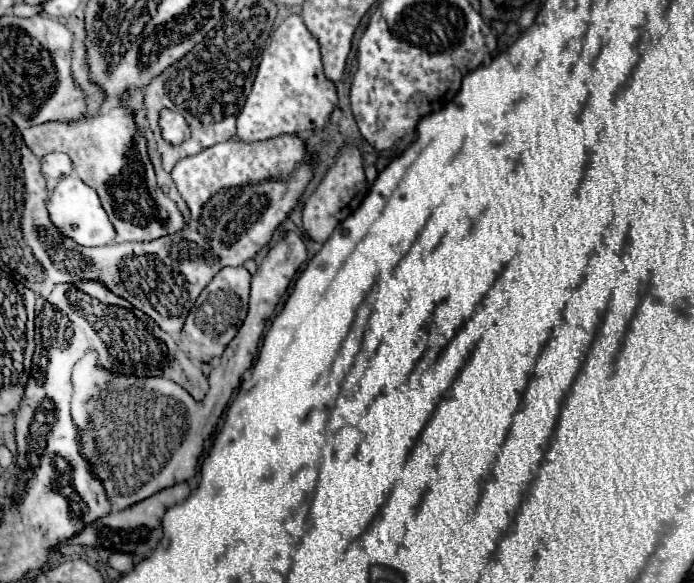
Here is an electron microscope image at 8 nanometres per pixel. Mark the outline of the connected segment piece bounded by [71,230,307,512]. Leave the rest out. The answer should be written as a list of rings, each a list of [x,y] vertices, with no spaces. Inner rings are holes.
[[[291,230],[283,236],[283,240],[269,248],[267,256],[253,274],[247,318],[223,352],[219,366],[209,374],[211,388],[203,402],[195,402],[191,396],[179,394],[177,388],[165,388],[167,382],[163,382],[163,376],[147,378],[109,372],[99,364],[95,350],[87,350],[73,366],[71,416],[73,424],[77,424],[77,430],[81,432],[81,454],[89,460],[93,474],[101,480],[101,484],[105,484],[105,494],[109,496],[113,510],[121,512],[131,508],[133,504],[157,494],[161,488],[169,488],[195,476],[199,458],[205,452],[207,440],[219,426],[223,410],[233,396],[233,388],[241,384],[243,372],[253,366],[267,320],[275,314],[281,296],[287,292],[293,276],[305,260],[307,246]]]

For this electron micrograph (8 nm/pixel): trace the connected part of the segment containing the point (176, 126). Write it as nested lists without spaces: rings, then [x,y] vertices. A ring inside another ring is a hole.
[[[163,108],[159,112],[159,128],[161,128],[161,136],[173,146],[183,144],[191,136],[187,120],[179,112],[173,112],[169,108]]]

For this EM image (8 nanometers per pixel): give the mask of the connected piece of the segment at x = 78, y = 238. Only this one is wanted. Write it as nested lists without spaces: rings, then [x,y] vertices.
[[[67,176],[63,178],[57,188],[49,196],[47,210],[51,214],[53,224],[69,238],[73,238],[81,246],[105,246],[115,242],[115,228],[107,216],[107,212],[101,206],[101,200],[95,190],[91,190],[81,178]]]

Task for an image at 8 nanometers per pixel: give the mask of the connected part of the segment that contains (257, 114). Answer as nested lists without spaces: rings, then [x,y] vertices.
[[[291,14],[273,34],[271,44],[263,52],[253,90],[245,102],[243,112],[237,116],[236,133],[245,142],[262,141],[283,134],[297,134],[300,130],[323,130],[337,106],[337,88],[323,74],[319,40],[305,28],[299,14]]]

